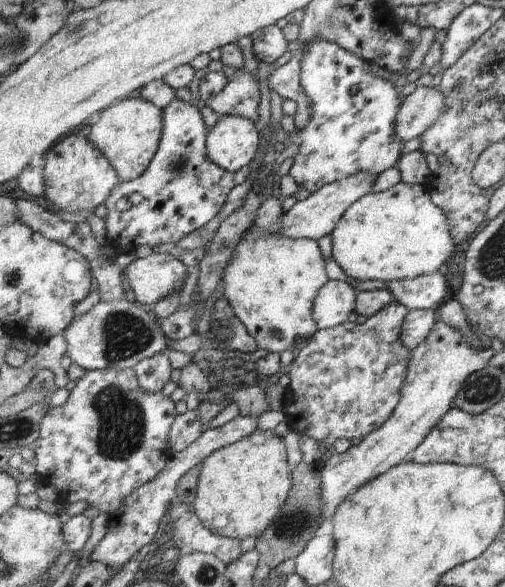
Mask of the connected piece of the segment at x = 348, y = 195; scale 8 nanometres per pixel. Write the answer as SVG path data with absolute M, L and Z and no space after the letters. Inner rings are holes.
M362 172L346 176L334 183L325 185L321 190L309 195L304 201L297 201L282 216L282 235L294 239L315 239L323 238L332 232L340 224L341 218L348 212L360 198L373 193L377 175L370 172Z

